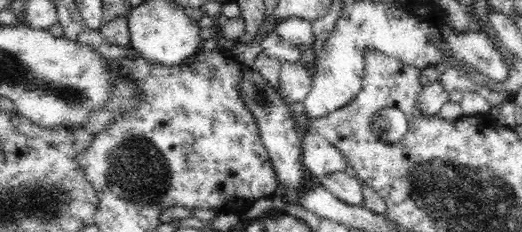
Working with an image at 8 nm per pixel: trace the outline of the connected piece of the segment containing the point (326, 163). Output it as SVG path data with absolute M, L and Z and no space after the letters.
M305 130L302 136L302 164L309 170L311 176L317 179L323 179L333 172L344 172L345 167L348 166L347 158L343 156L343 153L315 130Z

